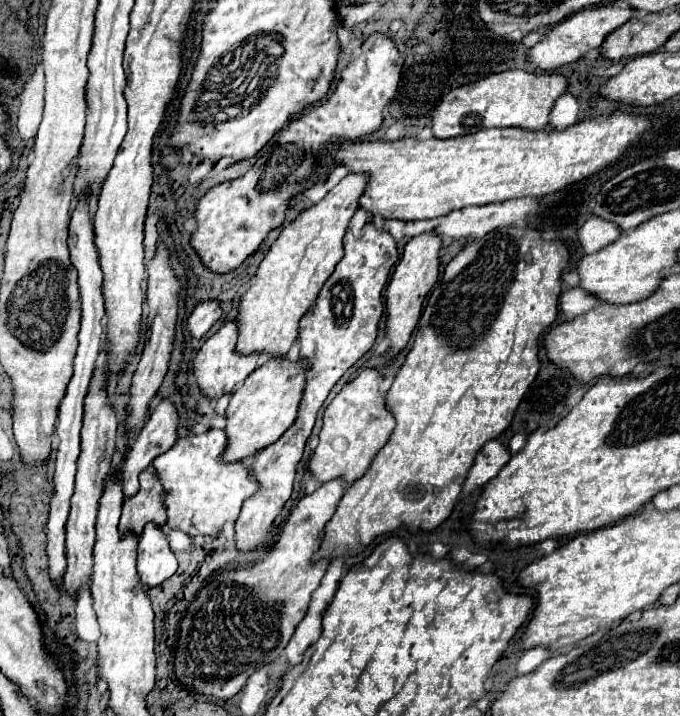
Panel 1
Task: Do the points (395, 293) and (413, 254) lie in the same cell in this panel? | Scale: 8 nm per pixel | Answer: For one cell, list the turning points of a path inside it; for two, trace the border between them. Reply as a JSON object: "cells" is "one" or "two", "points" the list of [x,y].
{"cells":"one","points":[[405,287]]}

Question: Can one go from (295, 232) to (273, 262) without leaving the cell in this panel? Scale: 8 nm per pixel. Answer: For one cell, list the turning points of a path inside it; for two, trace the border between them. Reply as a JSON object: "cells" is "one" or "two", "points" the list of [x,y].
{"cells":"one","points":[[286,248]]}

